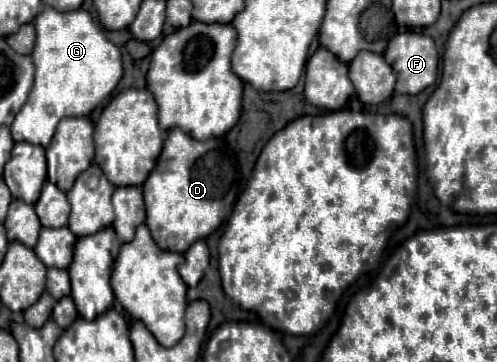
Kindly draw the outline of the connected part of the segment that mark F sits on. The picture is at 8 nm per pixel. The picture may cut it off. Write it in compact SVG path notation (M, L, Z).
M404 32L394 36L384 52L384 60L396 74L396 92L420 94L438 78L438 50L430 36Z

